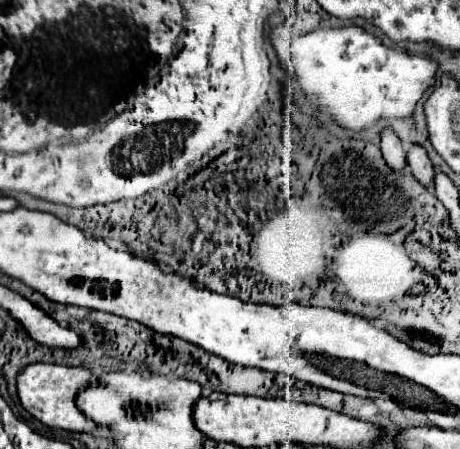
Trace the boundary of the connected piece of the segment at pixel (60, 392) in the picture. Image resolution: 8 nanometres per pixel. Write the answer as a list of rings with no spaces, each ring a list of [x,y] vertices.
[[[35,362],[35,364],[23,366],[17,372],[17,396],[21,406],[45,426],[63,428],[71,432],[87,432],[87,430],[95,430],[95,424],[83,412],[79,412],[73,402],[73,396],[85,386],[85,382],[87,384],[93,382],[93,374],[85,368]]]

